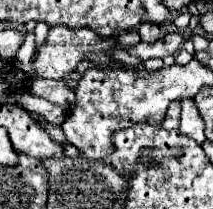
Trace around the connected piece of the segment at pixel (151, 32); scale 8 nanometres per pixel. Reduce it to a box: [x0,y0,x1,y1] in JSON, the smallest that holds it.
[138,22,160,42]

